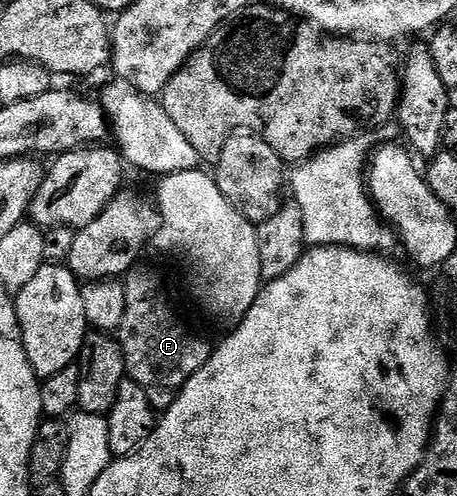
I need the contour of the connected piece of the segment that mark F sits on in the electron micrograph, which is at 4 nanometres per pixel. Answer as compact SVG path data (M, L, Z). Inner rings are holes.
M141 268L130 269L123 278L125 294L127 295L127 311L123 315L119 340L125 356L125 372L128 380L139 383L139 387L143 387L147 399L151 399L153 409L164 411L171 407L171 403L175 403L175 399L179 395L179 391L183 391L187 379L191 379L191 375L195 375L195 371L199 371L199 367L203 367L207 363L207 359L213 354L214 346L208 345L203 338L196 337L177 318L176 311L161 298L161 293L157 290L156 275Z

